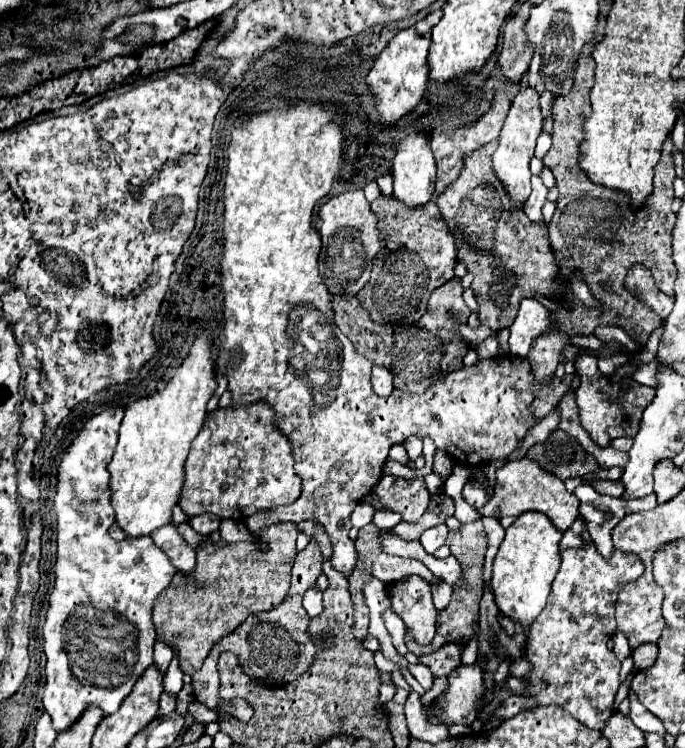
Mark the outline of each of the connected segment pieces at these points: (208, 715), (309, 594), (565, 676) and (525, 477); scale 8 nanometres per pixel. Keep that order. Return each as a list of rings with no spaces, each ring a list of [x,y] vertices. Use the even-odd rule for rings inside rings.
[[[192,700],[192,702],[190,702],[188,712],[190,712],[190,714],[196,718],[196,722],[200,722],[200,724],[208,724],[208,722],[214,722],[214,720],[216,720],[214,710],[210,710],[208,706],[204,706],[204,704],[198,702],[198,700]]]
[[[318,588],[306,590],[306,594],[304,594],[304,608],[306,608],[306,612],[308,612],[310,618],[320,616],[322,610],[324,610],[324,604],[322,604],[322,590],[318,590]]]
[[[588,546],[588,550],[564,550],[564,554],[560,556],[562,566],[552,582],[548,604],[530,626],[526,656],[528,662],[532,662],[534,670],[526,676],[532,682],[532,690],[528,690],[526,696],[536,696],[538,706],[556,704],[588,728],[602,730],[606,718],[612,716],[614,694],[620,686],[620,660],[607,647],[608,640],[616,632],[614,602],[618,594],[618,584],[626,580],[636,580],[644,572],[644,564],[640,562],[640,558],[636,558],[636,554],[620,554],[620,550],[614,550],[614,556],[610,560],[604,560],[594,546]]]
[[[524,456],[524,458],[508,460],[504,462],[504,466],[496,470],[494,494],[486,502],[486,506],[480,508],[480,516],[502,518],[502,516],[516,516],[528,510],[538,510],[548,514],[548,518],[558,526],[558,530],[564,532],[578,518],[578,506],[580,506],[578,498],[564,488],[564,482],[560,478],[556,478],[554,474],[548,474],[532,458]]]

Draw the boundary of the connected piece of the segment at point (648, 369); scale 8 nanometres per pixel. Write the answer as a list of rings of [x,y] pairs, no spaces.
[[[652,360],[650,364],[642,364],[638,368],[638,382],[646,384],[646,386],[656,386],[656,380],[654,380],[656,366],[658,366],[658,360]]]

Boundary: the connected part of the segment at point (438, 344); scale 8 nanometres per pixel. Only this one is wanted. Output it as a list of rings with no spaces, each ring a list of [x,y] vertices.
[[[452,278],[444,286],[432,292],[428,308],[426,308],[426,318],[428,326],[422,322],[408,326],[408,328],[384,328],[378,322],[370,320],[370,314],[362,308],[360,300],[356,294],[340,294],[334,296],[334,322],[342,330],[342,334],[354,344],[358,354],[364,354],[366,358],[372,360],[374,366],[384,366],[394,374],[394,386],[404,390],[404,392],[424,392],[432,384],[436,384],[442,376],[446,376],[450,370],[462,368],[462,358],[466,356],[468,350],[456,342],[456,334],[452,334],[452,322],[448,322],[448,310],[456,310],[464,322],[470,316],[470,310],[462,298],[462,280]]]

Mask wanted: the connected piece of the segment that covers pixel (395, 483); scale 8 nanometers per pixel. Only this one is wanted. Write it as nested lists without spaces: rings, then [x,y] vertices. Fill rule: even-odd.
[[[382,476],[374,488],[380,502],[392,512],[398,512],[404,522],[418,522],[430,502],[430,492],[424,486],[423,477],[410,480]]]

